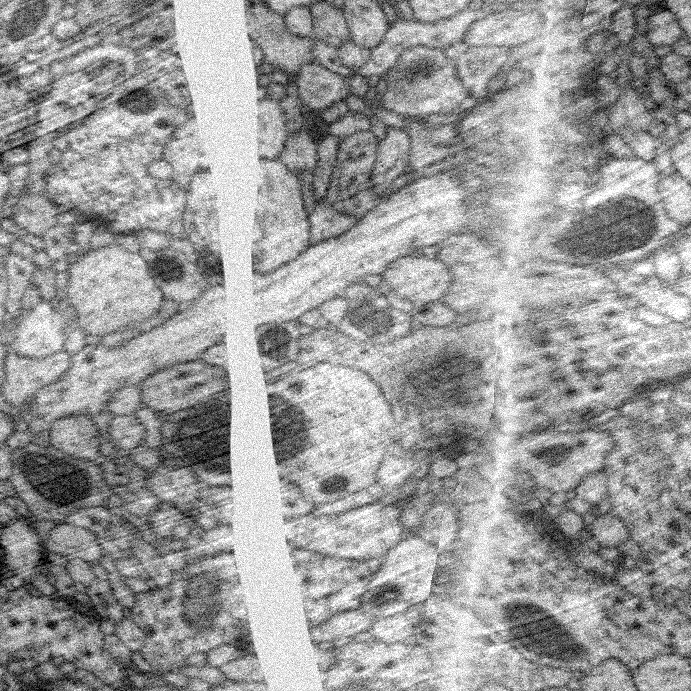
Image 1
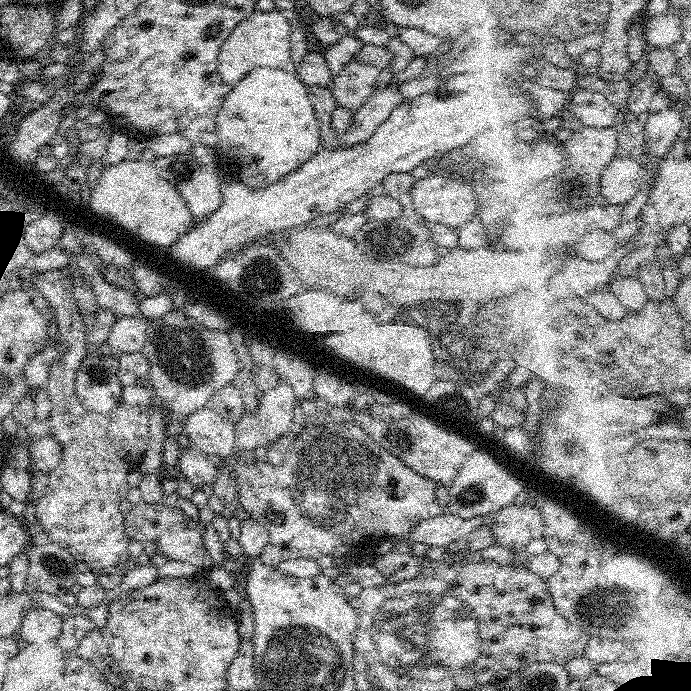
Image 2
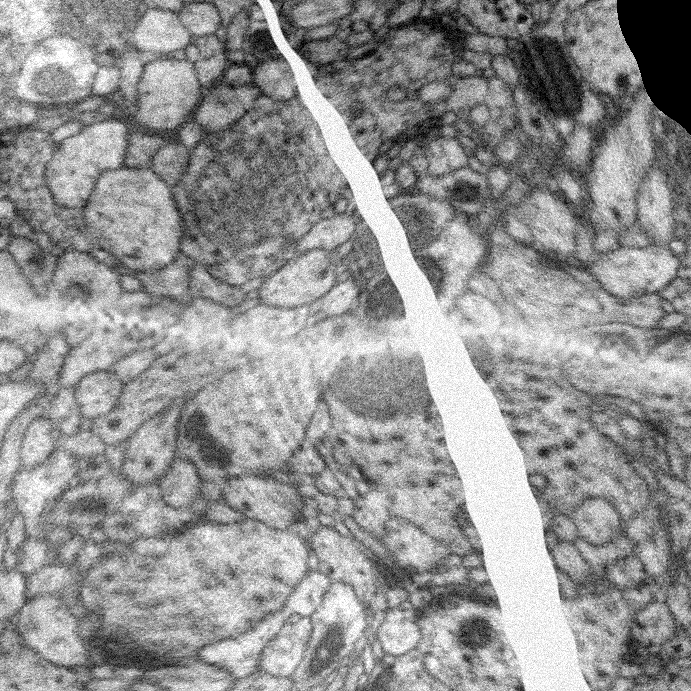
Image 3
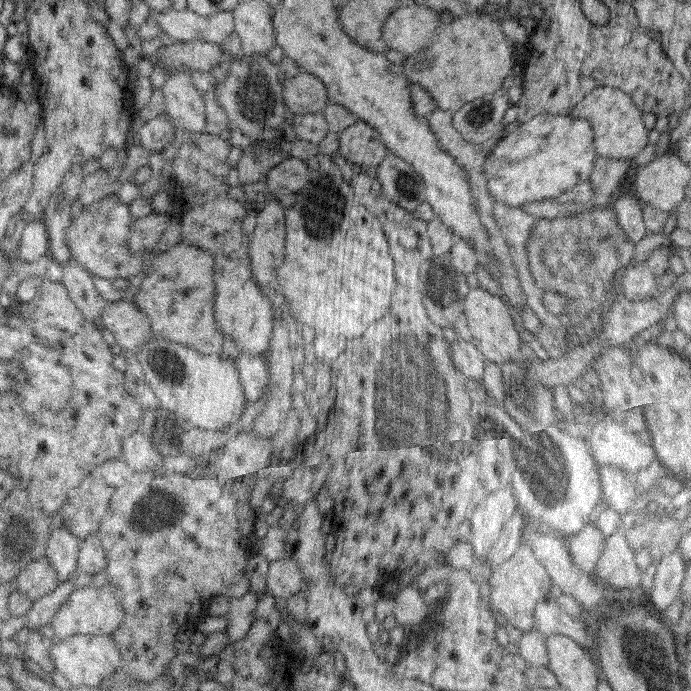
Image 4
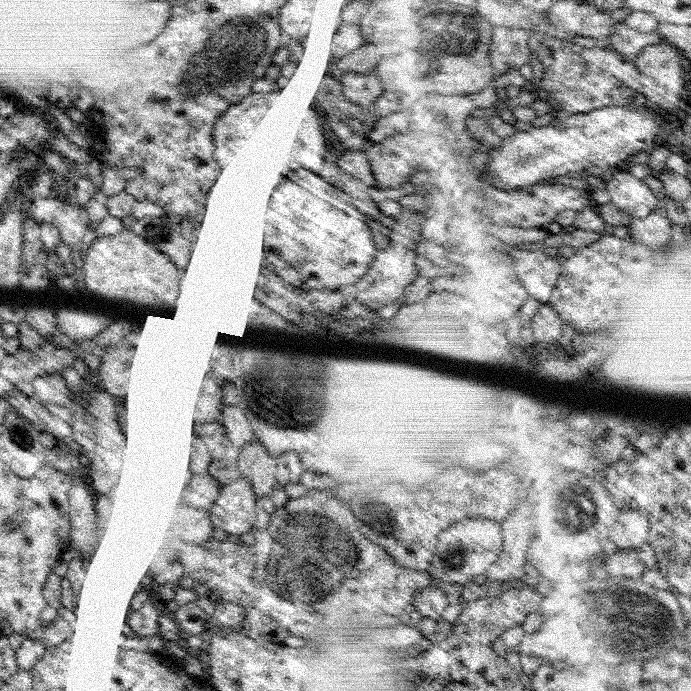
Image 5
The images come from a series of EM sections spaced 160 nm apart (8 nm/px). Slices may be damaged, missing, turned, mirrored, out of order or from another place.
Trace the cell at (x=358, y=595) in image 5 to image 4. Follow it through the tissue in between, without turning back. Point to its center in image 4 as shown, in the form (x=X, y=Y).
(x=176, y=298)

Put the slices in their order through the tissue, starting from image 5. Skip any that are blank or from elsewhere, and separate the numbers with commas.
5, 2, 1, 4, 3

